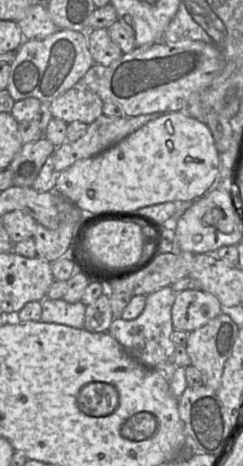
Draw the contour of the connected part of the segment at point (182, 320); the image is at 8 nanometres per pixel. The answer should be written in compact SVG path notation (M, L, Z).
M184 290L176 293L171 317L174 329L192 332L222 313L220 302L201 290Z

